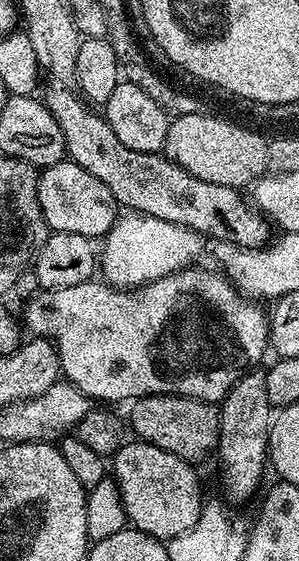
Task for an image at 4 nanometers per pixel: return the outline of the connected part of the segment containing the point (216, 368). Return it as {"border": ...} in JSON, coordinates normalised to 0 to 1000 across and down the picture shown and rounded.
{"border":[[[659,476],[602,480],[589,487],[559,487],[552,494],[535,494],[522,501],[505,501],[495,508],[472,508],[438,519],[405,519],[334,497],[278,501],[247,512],[207,512],[204,515],[164,515],[157,519],[124,520],[117,526],[90,531],[74,563],[74,579],[84,588],[94,586],[110,602],[157,601],[164,608],[187,617],[187,629],[201,636],[201,661],[211,677],[231,686],[244,686],[261,697],[274,697],[311,717],[375,718],[361,715],[415,715],[452,711],[458,708],[495,708],[505,701],[585,701],[592,708],[645,708],[666,715],[699,718],[732,718],[783,690],[783,683],[836,658],[860,656],[873,649],[870,642],[883,636],[883,627],[900,627],[896,611],[896,569],[900,560],[866,551],[860,538],[843,533],[819,533],[813,528],[789,526],[776,544],[753,547],[739,558],[709,558],[709,494],[696,487],[679,487]]]}

